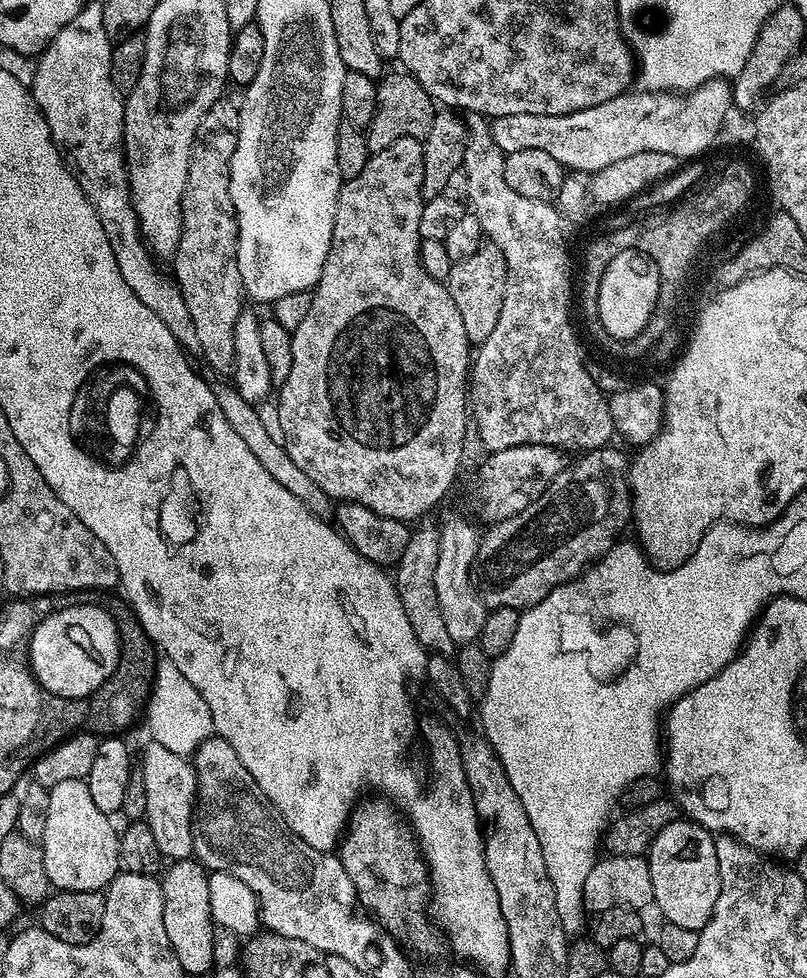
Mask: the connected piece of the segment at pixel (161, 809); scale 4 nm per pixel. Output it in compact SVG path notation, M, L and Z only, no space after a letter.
M148 742L144 748L144 761L138 764L138 775L144 780L144 814L158 850L172 862L189 859L193 855L194 809L198 804L196 769L185 757L174 754L174 750L166 750L166 746Z

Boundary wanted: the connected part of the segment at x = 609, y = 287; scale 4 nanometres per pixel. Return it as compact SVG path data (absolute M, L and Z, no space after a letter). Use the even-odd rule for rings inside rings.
M636 249L615 255L606 266L598 286L598 314L606 332L621 342L635 341L655 314L659 284L659 268L648 255Z

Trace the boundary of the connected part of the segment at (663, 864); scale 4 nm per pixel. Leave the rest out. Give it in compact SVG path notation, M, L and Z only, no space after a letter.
M677 818L654 838L646 859L654 908L664 915L663 919L669 924L686 926L686 930L695 932L705 928L712 919L714 906L720 897L718 854L713 833L687 818Z

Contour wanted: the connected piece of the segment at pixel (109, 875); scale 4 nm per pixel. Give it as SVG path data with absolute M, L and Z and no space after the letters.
M87 780L58 782L48 789L50 804L46 810L45 834L42 839L44 865L48 883L62 892L98 892L121 871L120 836L112 829L109 813L94 806Z

